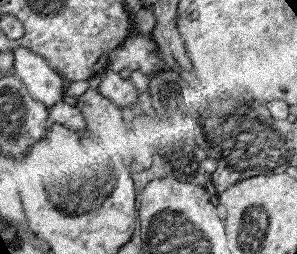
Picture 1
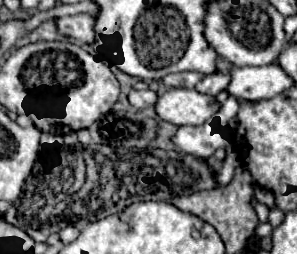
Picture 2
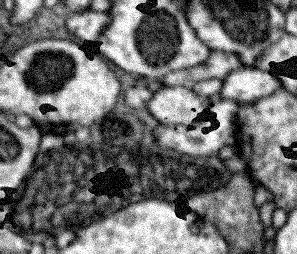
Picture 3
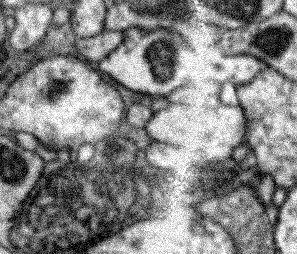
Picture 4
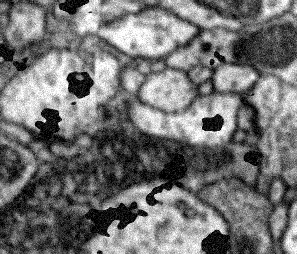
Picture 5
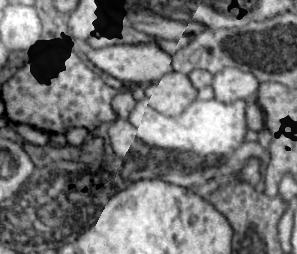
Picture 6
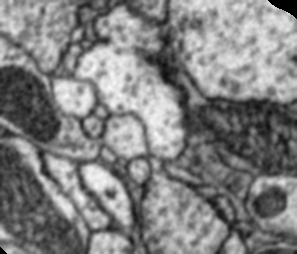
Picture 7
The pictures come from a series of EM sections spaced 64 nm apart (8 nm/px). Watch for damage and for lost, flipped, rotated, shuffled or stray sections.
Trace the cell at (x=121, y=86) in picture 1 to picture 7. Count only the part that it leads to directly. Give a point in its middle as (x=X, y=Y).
(x=126, y=64)

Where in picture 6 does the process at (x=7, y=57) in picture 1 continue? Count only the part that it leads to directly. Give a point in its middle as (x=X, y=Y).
(x=286, y=50)

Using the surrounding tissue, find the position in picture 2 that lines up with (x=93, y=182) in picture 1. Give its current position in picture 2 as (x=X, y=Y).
(x=152, y=44)

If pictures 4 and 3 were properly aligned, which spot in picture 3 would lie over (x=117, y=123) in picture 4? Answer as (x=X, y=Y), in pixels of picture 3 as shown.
(x=113, y=103)

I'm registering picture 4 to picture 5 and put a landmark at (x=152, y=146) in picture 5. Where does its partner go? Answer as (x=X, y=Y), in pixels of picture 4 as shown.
(x=158, y=181)

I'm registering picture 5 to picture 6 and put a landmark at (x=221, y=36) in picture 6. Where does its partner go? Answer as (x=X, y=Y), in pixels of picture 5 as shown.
(x=216, y=32)

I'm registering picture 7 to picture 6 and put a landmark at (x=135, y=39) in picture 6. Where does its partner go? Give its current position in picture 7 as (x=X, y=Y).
(x=87, y=205)

